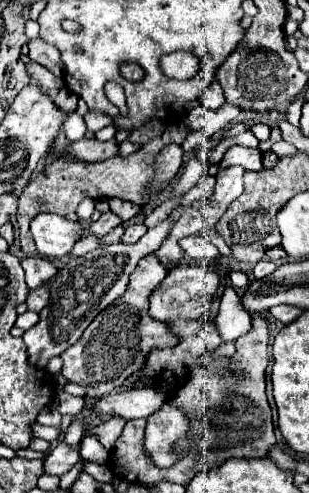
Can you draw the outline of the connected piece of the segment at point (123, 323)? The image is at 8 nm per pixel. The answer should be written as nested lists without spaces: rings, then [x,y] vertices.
[[[153,253],[141,257],[135,271],[129,277],[127,291],[119,299],[115,299],[109,307],[105,307],[91,321],[81,339],[61,355],[63,359],[61,373],[67,377],[67,381],[87,387],[89,399],[105,397],[115,387],[121,387],[131,375],[141,371],[151,351],[175,347],[179,343],[177,335],[171,333],[167,323],[161,323],[149,315],[149,295],[165,277],[167,269]]]

